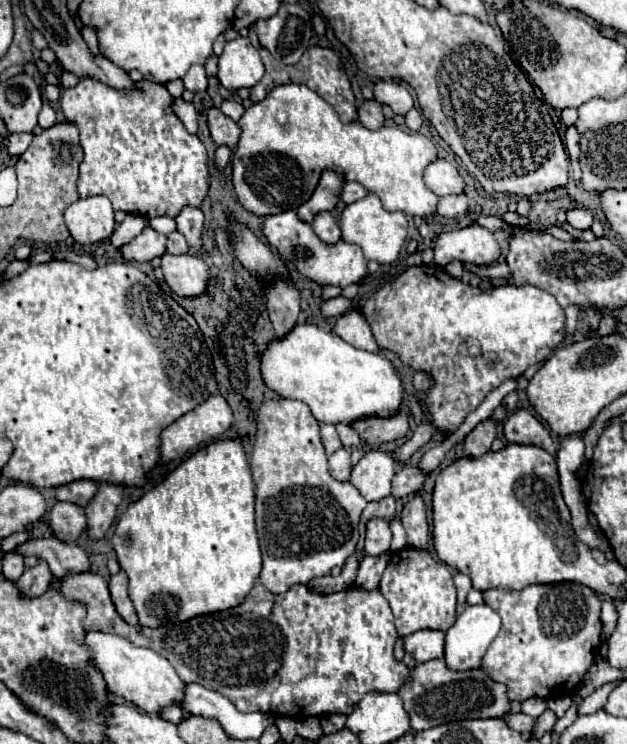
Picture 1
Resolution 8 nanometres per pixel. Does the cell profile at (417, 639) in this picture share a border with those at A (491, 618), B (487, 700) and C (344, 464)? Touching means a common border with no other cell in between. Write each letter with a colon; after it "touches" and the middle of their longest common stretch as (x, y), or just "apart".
A: touches (444, 645)
B: touches (430, 660)
C: apart

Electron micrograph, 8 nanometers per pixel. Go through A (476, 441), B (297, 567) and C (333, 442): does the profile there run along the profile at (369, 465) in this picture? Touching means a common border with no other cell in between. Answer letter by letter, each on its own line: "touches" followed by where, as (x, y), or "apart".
A: apart
B: touches (358, 490)
C: apart

